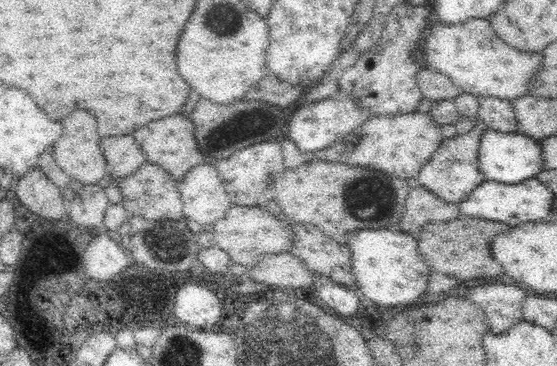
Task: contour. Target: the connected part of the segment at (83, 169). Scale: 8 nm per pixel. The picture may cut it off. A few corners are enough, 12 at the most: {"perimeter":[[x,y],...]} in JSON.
{"perimeter":[[76,110],[50,144],[62,170],[52,183],[97,184],[107,162],[96,118]]}

